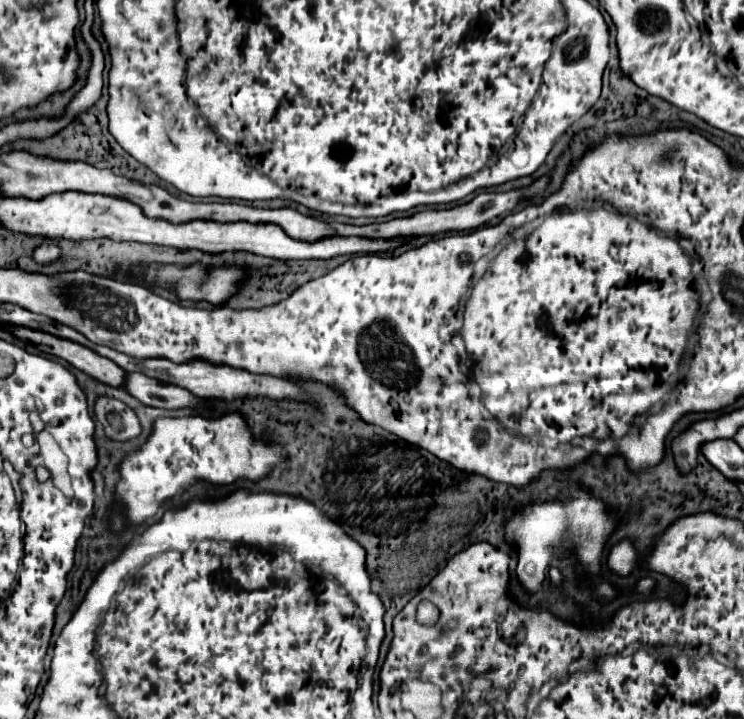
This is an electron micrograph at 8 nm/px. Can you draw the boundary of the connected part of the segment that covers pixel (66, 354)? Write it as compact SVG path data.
M10 327L10 331L18 339L36 345L42 353L52 355L52 357L60 357L60 359L68 361L70 365L74 365L76 369L88 373L90 377L94 377L94 379L98 379L98 381L102 381L110 387L122 389L122 385L126 383L126 371L122 367L118 367L114 361L94 353L92 349L88 349L84 345L48 335L48 333L42 333L42 331L32 331L32 329Z

